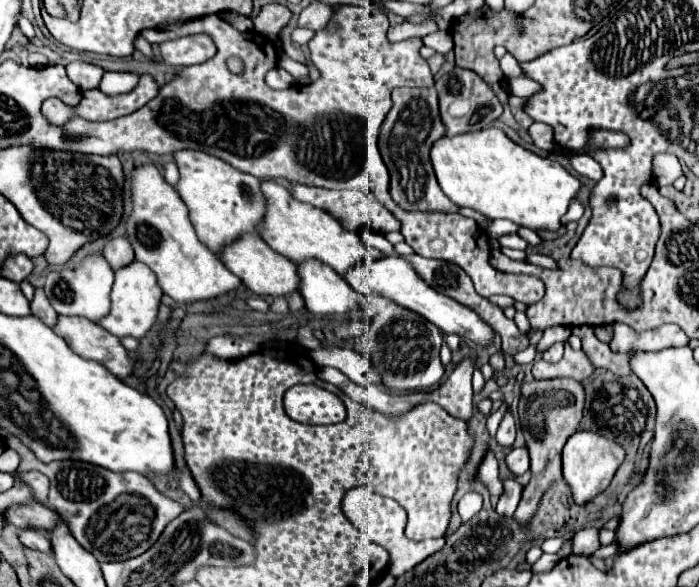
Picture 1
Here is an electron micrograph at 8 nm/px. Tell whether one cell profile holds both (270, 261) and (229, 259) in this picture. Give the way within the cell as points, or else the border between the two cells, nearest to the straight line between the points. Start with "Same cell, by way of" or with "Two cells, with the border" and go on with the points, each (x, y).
Same cell, by way of (250, 256)

